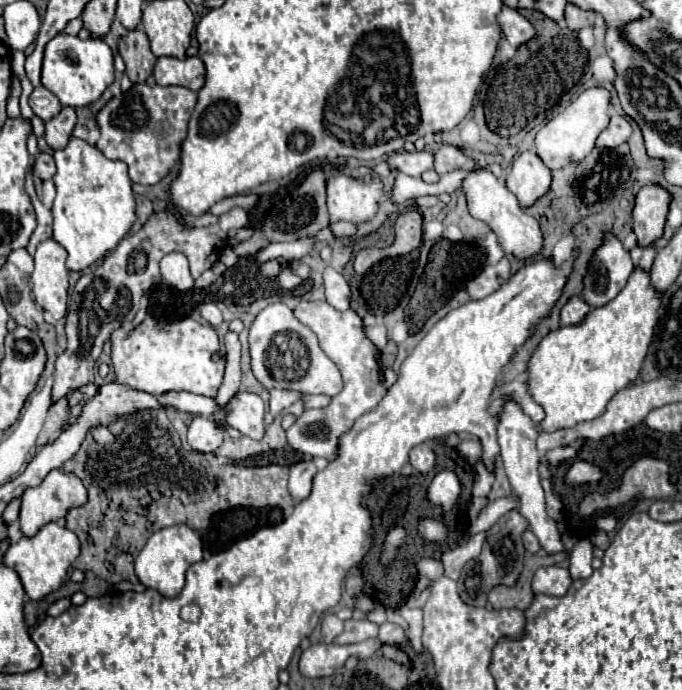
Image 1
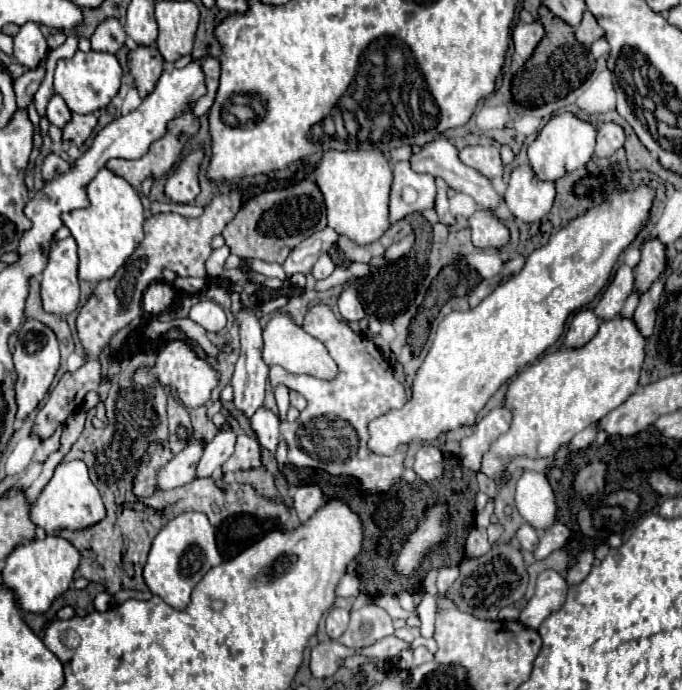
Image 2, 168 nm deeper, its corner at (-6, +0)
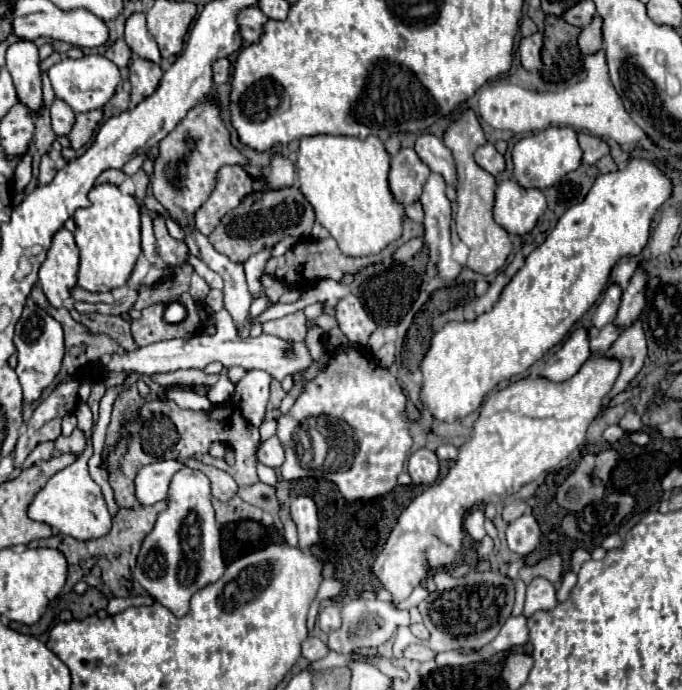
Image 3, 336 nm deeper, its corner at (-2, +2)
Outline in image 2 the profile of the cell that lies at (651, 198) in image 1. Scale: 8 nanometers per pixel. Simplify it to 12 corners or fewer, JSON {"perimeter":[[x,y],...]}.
{"perimeter":[[648,239],[634,271],[642,295],[666,269],[666,249]]}

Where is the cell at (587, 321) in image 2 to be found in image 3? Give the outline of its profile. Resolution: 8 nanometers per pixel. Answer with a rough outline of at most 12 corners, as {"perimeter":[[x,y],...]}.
{"perimeter":[[578,327],[546,361],[540,375],[572,377],[590,357],[590,337]]}

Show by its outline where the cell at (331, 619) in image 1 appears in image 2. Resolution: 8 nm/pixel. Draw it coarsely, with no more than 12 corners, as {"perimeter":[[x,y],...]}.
{"perimeter":[[330,609],[326,633],[338,639],[348,627],[348,609]]}

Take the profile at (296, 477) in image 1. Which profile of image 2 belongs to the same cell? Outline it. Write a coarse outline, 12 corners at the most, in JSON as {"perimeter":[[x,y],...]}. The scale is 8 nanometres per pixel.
{"perimeter":[[318,485],[294,491],[294,509],[306,523],[322,505]]}

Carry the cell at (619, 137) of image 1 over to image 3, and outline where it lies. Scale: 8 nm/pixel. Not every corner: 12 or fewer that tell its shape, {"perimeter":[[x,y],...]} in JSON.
{"perimeter":[[580,133],[578,141],[584,151],[582,163],[594,165],[610,153],[604,139]]}

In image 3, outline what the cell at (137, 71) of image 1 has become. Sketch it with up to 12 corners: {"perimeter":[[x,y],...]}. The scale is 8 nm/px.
{"perimeter":[[130,61],[132,103],[152,95],[160,83],[160,65]]}

